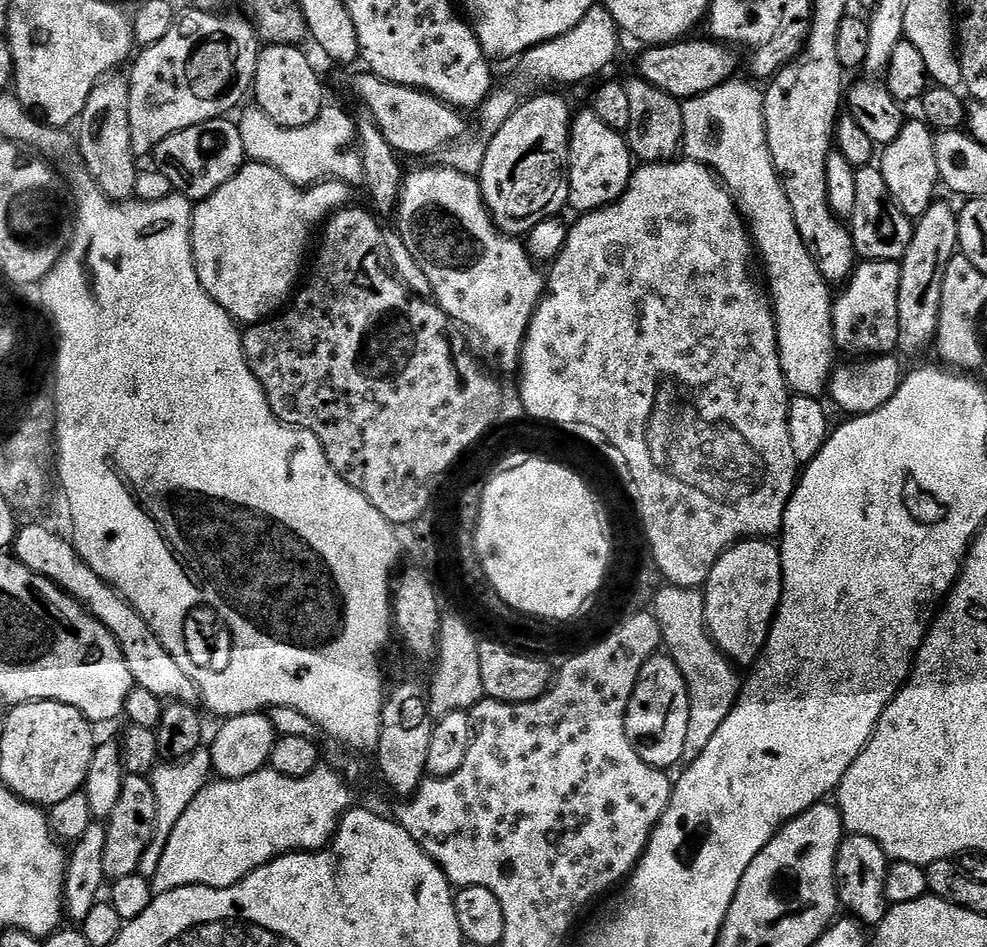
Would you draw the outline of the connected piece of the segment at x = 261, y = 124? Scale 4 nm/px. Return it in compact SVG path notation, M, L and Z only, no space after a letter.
M326 106L322 114L318 114L318 118L310 122L310 126L283 128L261 108L248 107L239 113L238 123L244 154L251 163L265 164L278 170L282 178L300 188L307 188L326 180L337 180L353 186L363 185L363 158L360 156L357 121L353 114L351 116L340 108Z

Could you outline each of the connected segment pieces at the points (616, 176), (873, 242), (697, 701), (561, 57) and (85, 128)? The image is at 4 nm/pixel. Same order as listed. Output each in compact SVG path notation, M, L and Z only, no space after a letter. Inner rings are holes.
M595 111L575 113L572 130L568 142L568 204L576 214L597 212L600 208L616 203L628 189L634 171L634 157L628 141L621 133L610 130L602 118L598 118Z
M879 167L857 168L856 185L858 186L858 202L854 204L854 214L850 217L850 231L857 257L861 261L903 261L912 242L913 217L906 215L896 205L894 198L886 190L886 178L882 178Z
M675 586L661 587L654 601L654 615L660 623L660 635L667 655L671 656L686 678L694 720L694 734L688 735L690 746L694 750L702 749L710 738L714 738L714 734L718 734L718 728L735 709L742 691L742 676L736 673L739 671L732 661L712 641L704 620L704 598L699 591Z
M593 3L590 10L586 10L584 20L578 26L571 28L566 34L548 40L545 44L534 46L515 61L516 69L512 72L508 84L493 87L487 100L480 105L480 128L485 136L465 138L449 147L446 152L447 167L458 170L467 176L479 177L482 162L486 158L488 141L504 123L516 113L522 101L533 90L548 90L551 84L584 84L595 78L599 72L604 72L616 60L616 51L620 48L622 33L614 22L610 10L606 10L603 3ZM531 88L536 88L532 89ZM528 92L528 93L527 93Z
M112 74L100 81L97 88L86 100L86 110L82 110L78 121L78 156L82 159L82 166L92 175L92 180L96 187L102 190L110 199L117 202L128 202L136 195L136 177L138 175L138 157L132 149L132 139L130 138L130 90L128 81L123 75Z

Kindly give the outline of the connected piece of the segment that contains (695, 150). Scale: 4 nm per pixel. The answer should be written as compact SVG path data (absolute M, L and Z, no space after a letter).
M733 78L722 86L716 86L701 96L693 96L683 101L684 110L684 143L682 152L689 160L707 164L716 173L721 184L727 188L732 199L736 201L741 216L744 217L750 235L754 241L755 251L759 259L768 267L766 280L770 285L772 303L776 309L776 333L780 347L780 365L784 377L788 379L789 389L793 393L801 392L806 398L816 398L820 391L825 391L830 377L834 372L832 359L838 355L836 339L832 333L832 306L834 292L827 280L818 270L812 249L802 238L798 230L798 222L794 210L790 206L790 198L784 189L770 154L770 146L766 134L766 114L764 113L764 92L756 89L751 79Z

